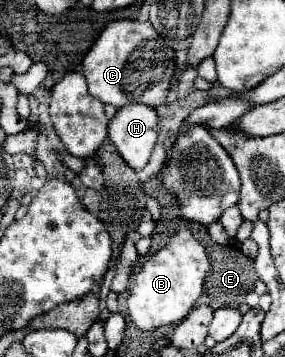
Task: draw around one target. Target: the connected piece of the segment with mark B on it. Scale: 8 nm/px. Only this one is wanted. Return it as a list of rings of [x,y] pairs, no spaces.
[[[172,236],[168,248],[152,254],[142,270],[133,275],[127,298],[130,319],[140,330],[154,330],[164,324],[178,324],[188,316],[202,294],[204,278],[210,270],[210,260],[204,246],[190,236]]]

